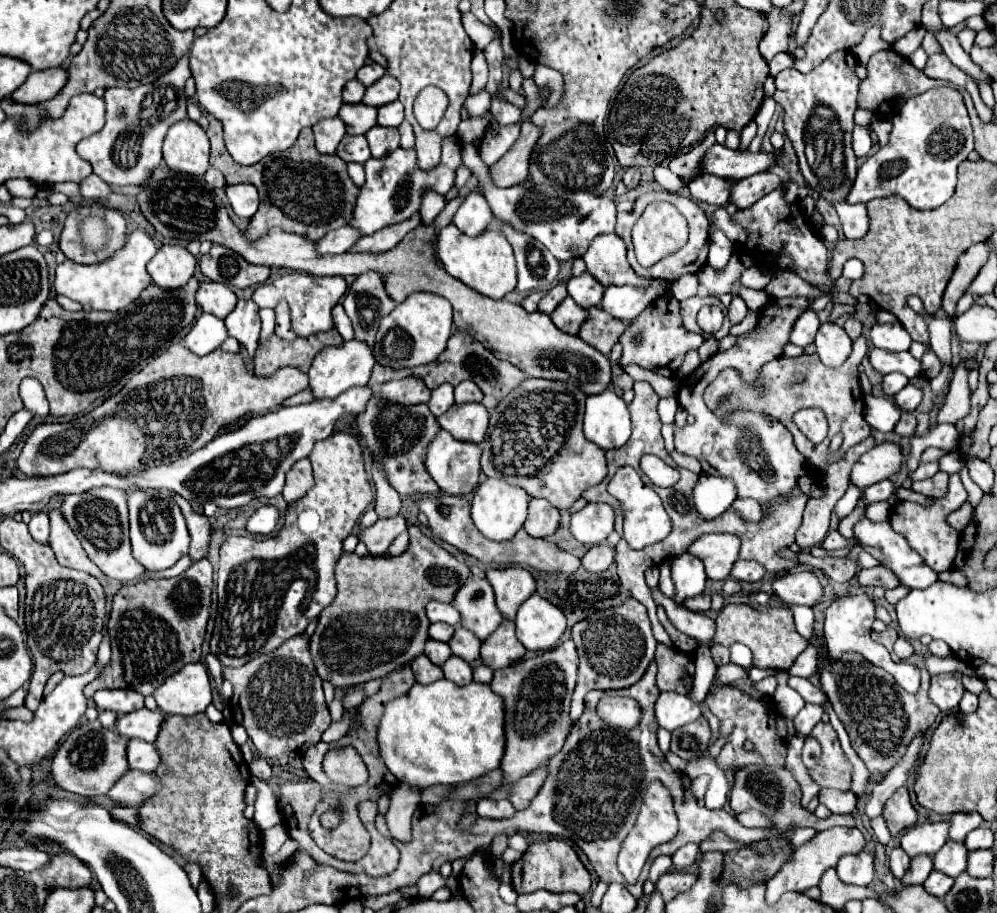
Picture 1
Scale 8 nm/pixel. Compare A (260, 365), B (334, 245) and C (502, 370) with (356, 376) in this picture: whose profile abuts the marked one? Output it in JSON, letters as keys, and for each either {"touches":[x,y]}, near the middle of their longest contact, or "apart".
{"A":{"touches":[323,349]},"B":"apart","C":{"touches":[370,374]}}

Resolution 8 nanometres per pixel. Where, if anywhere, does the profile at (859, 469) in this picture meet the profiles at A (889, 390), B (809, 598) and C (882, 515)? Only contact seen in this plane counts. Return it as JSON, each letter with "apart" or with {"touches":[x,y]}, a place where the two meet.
{"A":"apart","B":"apart","C":"apart"}

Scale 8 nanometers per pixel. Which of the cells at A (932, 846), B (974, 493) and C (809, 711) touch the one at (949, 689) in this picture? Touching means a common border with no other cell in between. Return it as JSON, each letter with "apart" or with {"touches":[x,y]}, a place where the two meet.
{"A":"apart","B":"apart","C":"apart"}

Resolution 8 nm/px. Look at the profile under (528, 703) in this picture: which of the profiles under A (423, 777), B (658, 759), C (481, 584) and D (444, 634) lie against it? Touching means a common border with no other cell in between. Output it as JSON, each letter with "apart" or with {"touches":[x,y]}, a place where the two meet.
{"A":{"touches":[504,721]},"B":{"touches":[561,746]},"C":"apart","D":"apart"}

